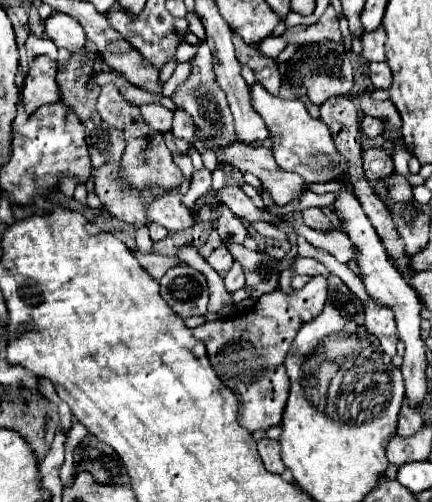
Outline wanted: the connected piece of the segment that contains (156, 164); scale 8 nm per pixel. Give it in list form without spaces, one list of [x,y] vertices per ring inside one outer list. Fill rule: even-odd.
[[[114,83],[102,87],[102,93],[98,97],[98,113],[106,123],[112,123],[114,127],[118,127],[126,133],[128,145],[126,145],[126,153],[122,157],[122,179],[124,179],[124,183],[128,183],[136,189],[144,189],[144,187],[152,187],[152,185],[172,189],[172,187],[178,187],[182,183],[182,173],[174,165],[172,155],[170,155],[162,135],[144,123],[140,109],[134,107],[132,103],[128,103]]]

